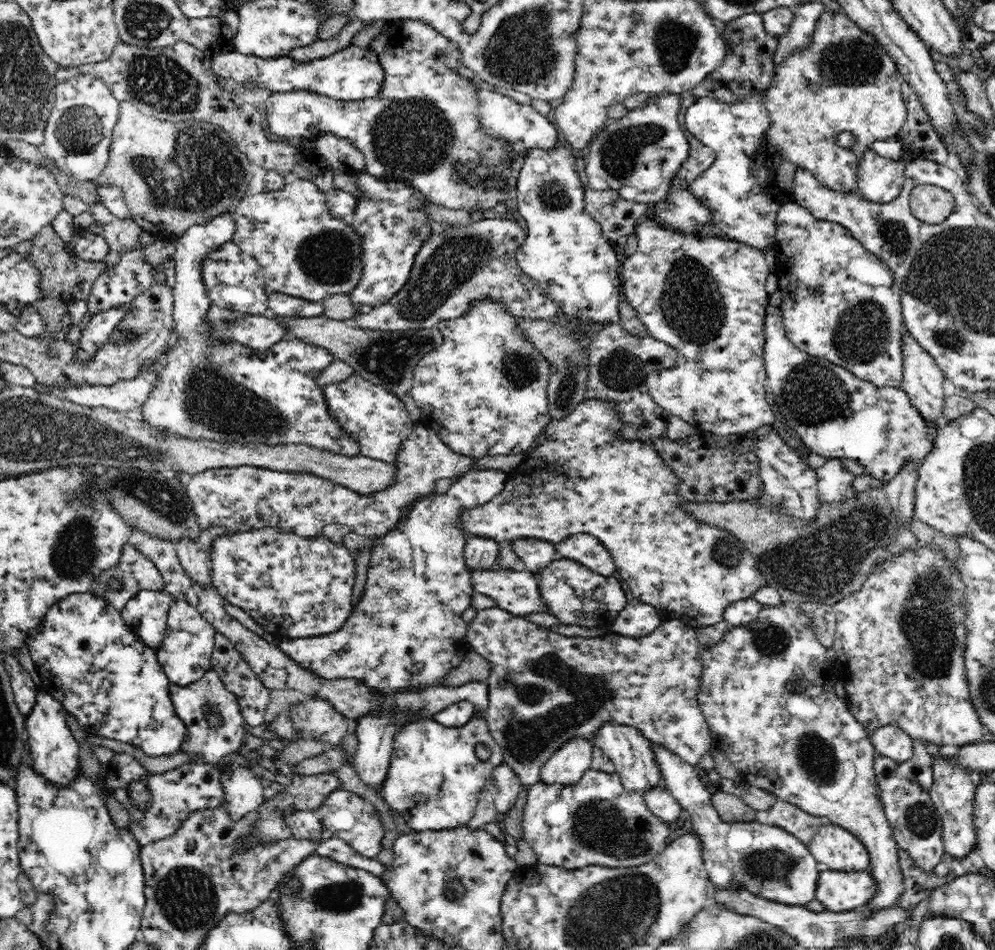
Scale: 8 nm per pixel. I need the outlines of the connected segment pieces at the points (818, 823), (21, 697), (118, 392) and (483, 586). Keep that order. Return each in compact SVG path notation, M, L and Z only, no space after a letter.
M775 799L767 811L768 820L766 820L766 824L783 828L806 844L812 840L818 829L826 822L825 819L816 815L809 815L784 800Z
M5 655L4 666L10 677L18 710L26 718L35 706L36 695L41 688L35 686L30 675L26 673L14 655Z
M136 378L132 384L122 382L114 387L68 387L61 396L80 406L103 406L130 412L140 410L140 404L148 398L148 388L152 388L150 380Z
M500 568L470 571L475 592L493 598L498 607L514 616L545 612L540 600L538 576L528 570Z

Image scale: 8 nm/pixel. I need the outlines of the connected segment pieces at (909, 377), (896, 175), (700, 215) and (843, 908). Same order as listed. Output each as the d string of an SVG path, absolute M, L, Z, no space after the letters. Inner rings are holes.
M907 329L901 330L901 351L904 355L903 360L903 380L899 387L911 399L911 403L919 409L926 419L932 419L932 421L938 421L940 426L946 426L949 420L943 415L943 408L945 405L945 398L947 397L942 390L942 385L946 379L943 369L939 367L938 361L931 355L919 341L907 332Z
M869 147L857 162L856 194L870 203L894 200L903 188L905 163L904 158L884 159Z
M676 184L671 188L672 190L662 200L655 203L653 215L674 229L680 231L699 229L702 232L702 228L712 221L709 208L700 203L689 189L678 188Z
M822 867L819 874L818 888L815 892L815 899L825 906L826 911L846 912L859 909L870 902L878 892L878 881L867 871L833 871Z

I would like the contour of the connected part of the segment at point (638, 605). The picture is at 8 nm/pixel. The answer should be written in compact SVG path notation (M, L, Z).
M635 599L627 604L612 622L614 633L626 637L643 637L663 623L658 611L649 604Z

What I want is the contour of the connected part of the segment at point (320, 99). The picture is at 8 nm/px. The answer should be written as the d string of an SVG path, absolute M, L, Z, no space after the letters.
M398 19L389 21L369 47L380 53L384 73L380 95L360 102L341 102L328 96L312 94L310 91L271 93L261 108L272 138L288 141L290 138L300 137L306 141L315 140L318 133L335 133L336 136L351 140L352 144L360 149L368 174L388 182L405 181L417 188L425 196L425 200L452 210L462 209L469 212L470 207L484 207L490 210L509 198L515 198L514 190L485 190L479 186L467 186L461 180L459 166L464 163L466 169L476 165L476 173L482 176L488 174L489 180L492 180L492 175L496 175L506 177L513 183L516 181L513 178L518 175L520 163L516 162L516 166L512 166L514 170L509 170L509 166L505 164L509 151L507 144L503 140L489 138L481 132L477 124L477 100L473 94L474 83L471 82L473 77L460 76L455 72L458 68L464 68L457 44L423 22Z

